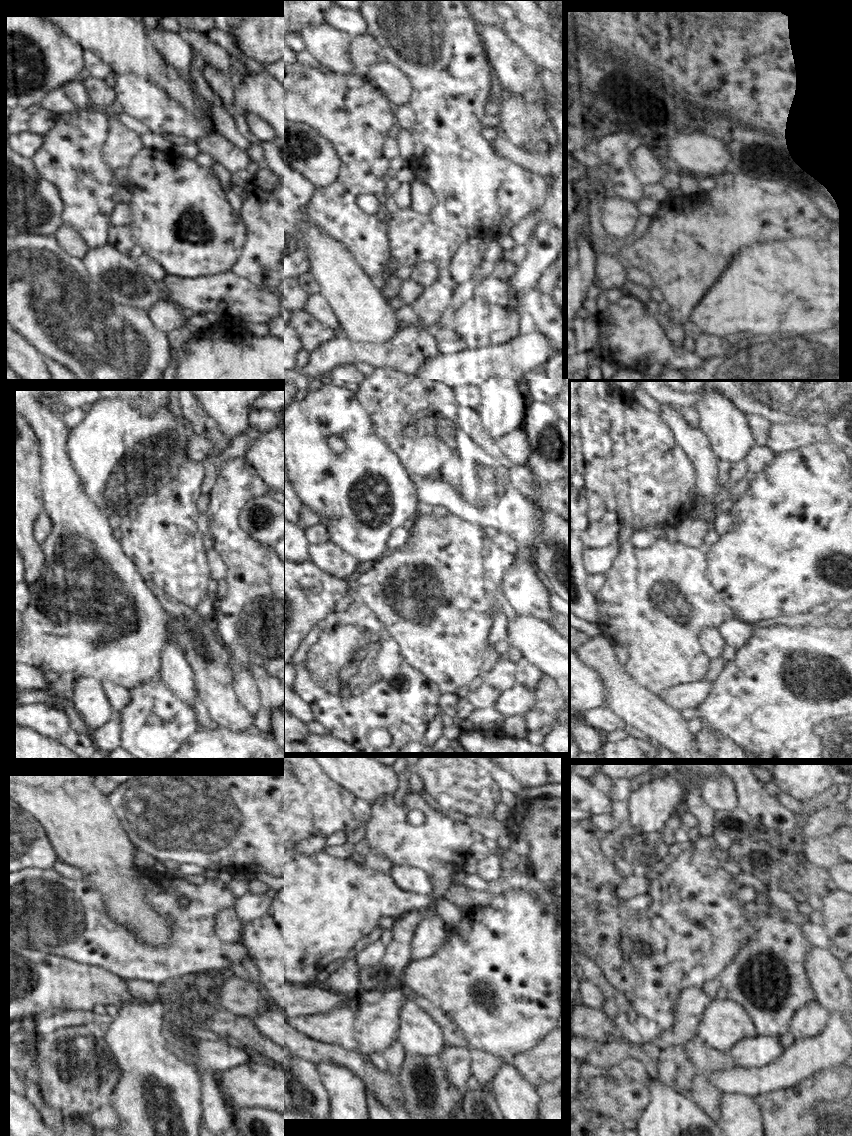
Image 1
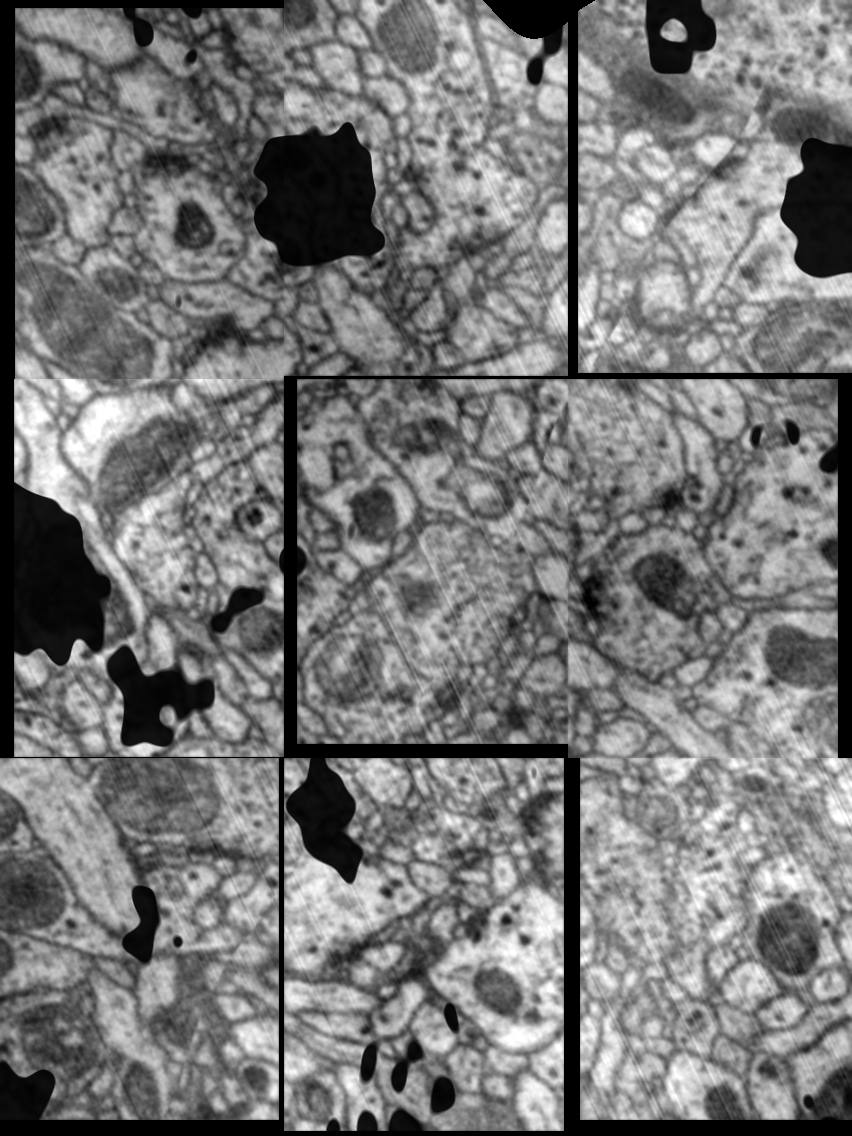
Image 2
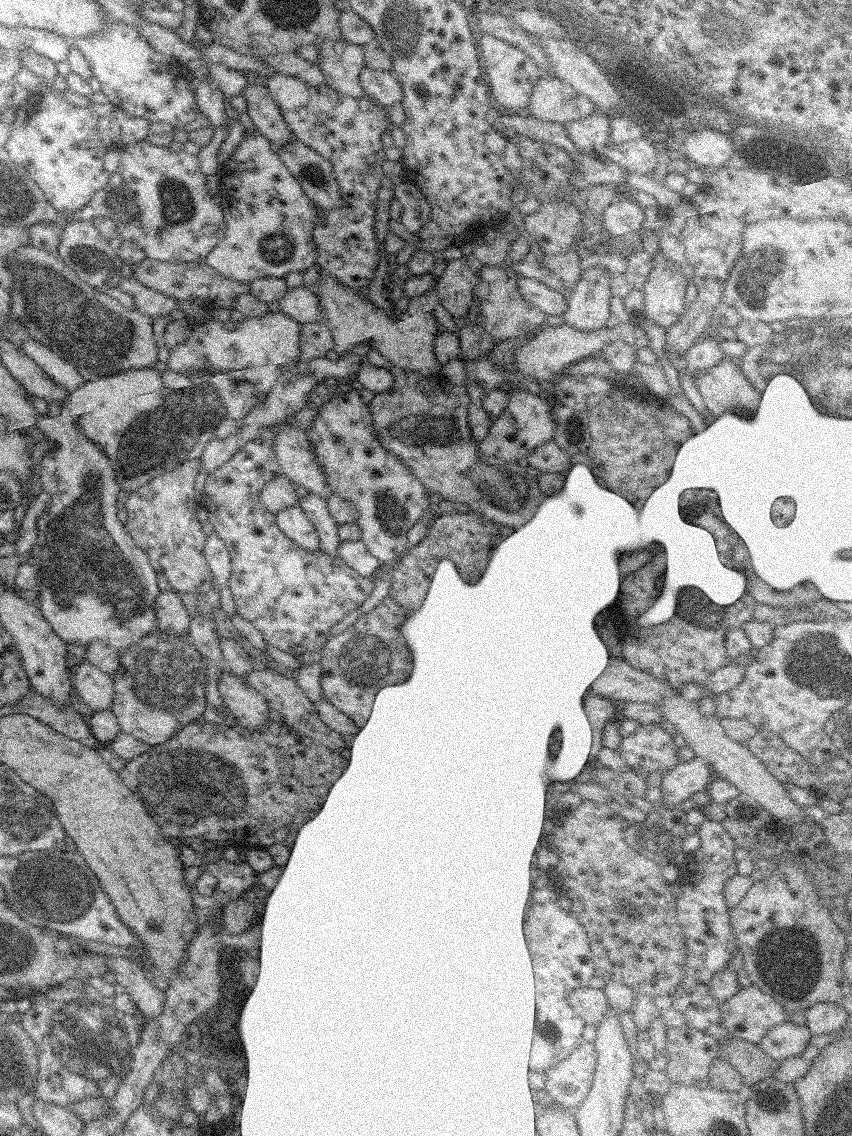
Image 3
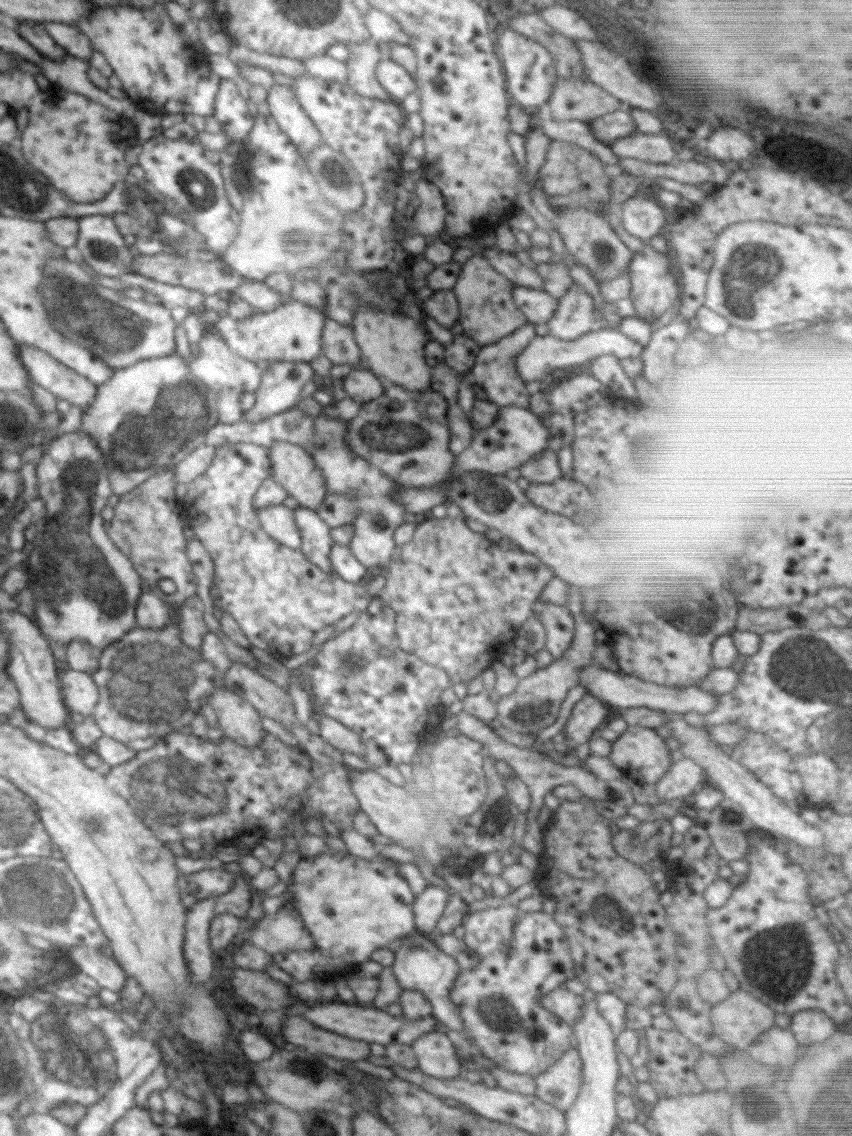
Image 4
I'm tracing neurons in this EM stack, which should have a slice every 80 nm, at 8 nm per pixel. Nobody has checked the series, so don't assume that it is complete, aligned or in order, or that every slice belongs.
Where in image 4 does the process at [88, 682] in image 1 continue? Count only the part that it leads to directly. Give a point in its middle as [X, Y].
[81, 694]

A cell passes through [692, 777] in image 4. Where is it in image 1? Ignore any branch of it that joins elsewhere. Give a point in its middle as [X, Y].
[651, 806]

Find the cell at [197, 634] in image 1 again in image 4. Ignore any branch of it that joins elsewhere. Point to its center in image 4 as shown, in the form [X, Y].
[240, 723]

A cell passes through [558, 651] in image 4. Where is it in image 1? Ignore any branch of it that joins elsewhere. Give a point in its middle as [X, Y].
[529, 593]

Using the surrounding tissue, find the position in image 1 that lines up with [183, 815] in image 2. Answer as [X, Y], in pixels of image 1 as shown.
[206, 834]

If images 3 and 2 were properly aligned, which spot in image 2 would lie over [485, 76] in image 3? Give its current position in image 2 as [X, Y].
[491, 83]

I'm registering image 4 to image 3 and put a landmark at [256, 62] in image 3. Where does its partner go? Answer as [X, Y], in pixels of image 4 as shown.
[272, 57]

